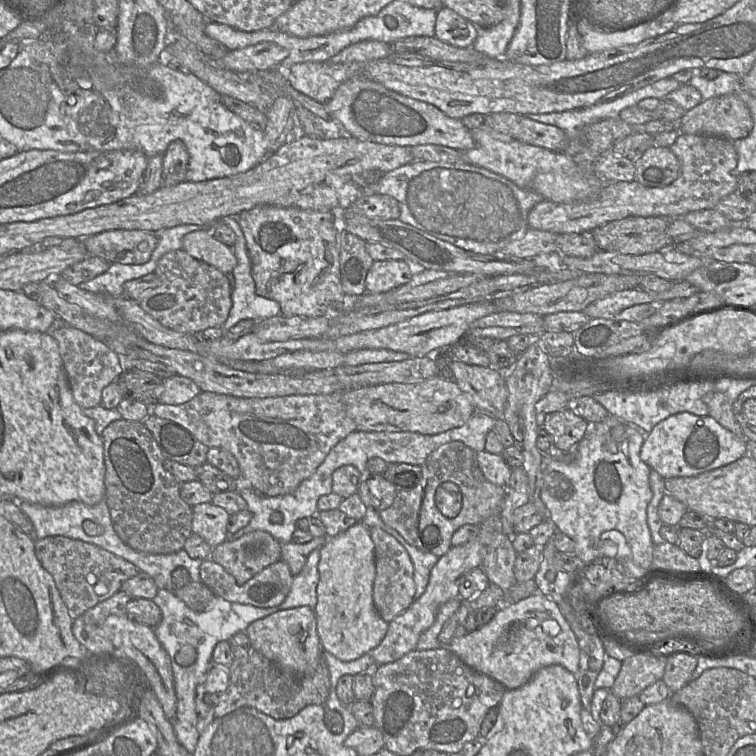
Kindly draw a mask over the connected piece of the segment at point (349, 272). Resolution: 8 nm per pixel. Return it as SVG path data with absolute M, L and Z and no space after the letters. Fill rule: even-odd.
M342 228L340 231L340 278L346 295L359 296L366 291L366 276L374 260L366 249L367 242Z

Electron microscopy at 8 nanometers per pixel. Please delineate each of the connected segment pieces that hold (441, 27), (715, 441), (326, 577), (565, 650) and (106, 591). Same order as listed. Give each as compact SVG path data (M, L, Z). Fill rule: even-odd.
M445 6L437 9L435 37L457 47L470 47L477 37L475 25Z
M680 412L669 416L648 433L640 450L640 459L663 479L691 477L728 465L747 452L747 440L736 437L715 419Z
M358 522L330 538L321 546L318 570L315 616L322 649L344 662L358 659L377 647L388 629L373 602L376 566L369 528Z
M541 592L499 609L489 623L464 636L453 637L448 646L443 647L451 650L470 668L499 681L506 690L523 686L545 666L561 665L573 674L576 674L579 669L580 649L577 638L558 605Z
M48 536L36 540L35 553L43 568L53 576L60 596L73 617L82 615L88 609L95 607L99 602L113 596L120 590L126 580L140 572L131 562L97 545L65 536Z

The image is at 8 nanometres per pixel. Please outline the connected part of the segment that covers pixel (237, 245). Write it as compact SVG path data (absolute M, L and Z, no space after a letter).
M238 216L234 217L237 224L230 220L228 226L236 235L232 250L237 264L232 271L234 278L230 273L227 274L232 287L232 307L226 322L222 325L225 331L243 319L262 320L281 314L281 307L277 301L256 292L244 233Z

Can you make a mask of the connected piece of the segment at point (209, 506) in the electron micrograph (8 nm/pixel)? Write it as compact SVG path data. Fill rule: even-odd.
M212 502L192 507L192 532L203 538L212 548L228 539L227 524L230 514Z

